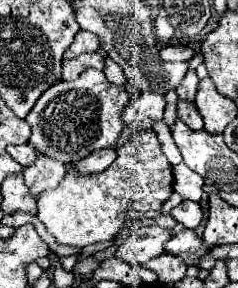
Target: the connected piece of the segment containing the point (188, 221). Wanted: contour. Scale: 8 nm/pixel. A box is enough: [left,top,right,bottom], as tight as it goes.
[171,201,203,229]

